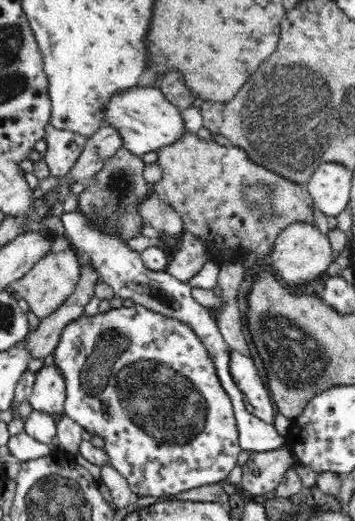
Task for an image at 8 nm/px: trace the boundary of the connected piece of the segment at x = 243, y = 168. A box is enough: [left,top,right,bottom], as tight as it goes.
[153,133,315,263]

